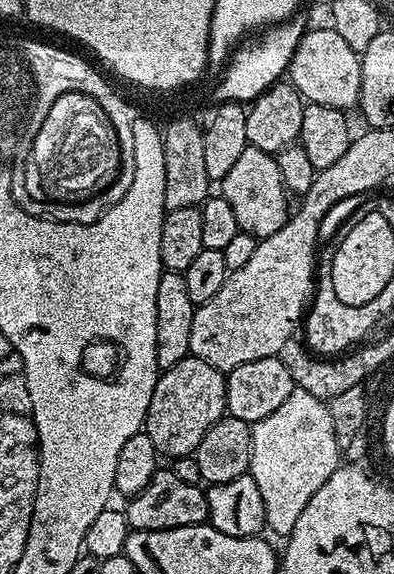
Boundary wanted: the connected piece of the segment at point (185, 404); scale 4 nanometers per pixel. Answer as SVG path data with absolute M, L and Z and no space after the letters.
M186 356L177 362L177 366L160 371L153 398L149 402L145 425L146 434L156 452L167 458L192 455L201 438L205 438L209 426L225 415L226 389L226 375L209 366L209 362L201 362L201 358L196 356Z

